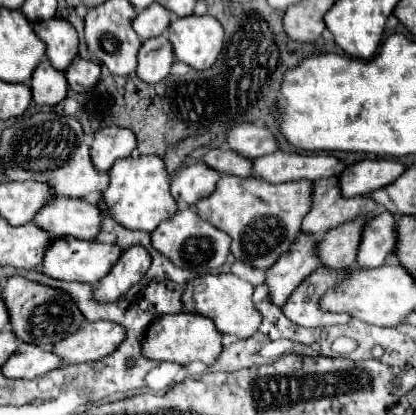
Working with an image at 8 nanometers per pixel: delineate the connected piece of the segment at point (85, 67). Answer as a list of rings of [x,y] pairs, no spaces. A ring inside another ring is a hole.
[[[83,58],[73,60],[73,64],[65,72],[67,82],[75,92],[85,92],[87,88],[95,86],[99,80],[99,74],[101,74],[101,66],[93,60],[83,60]]]

